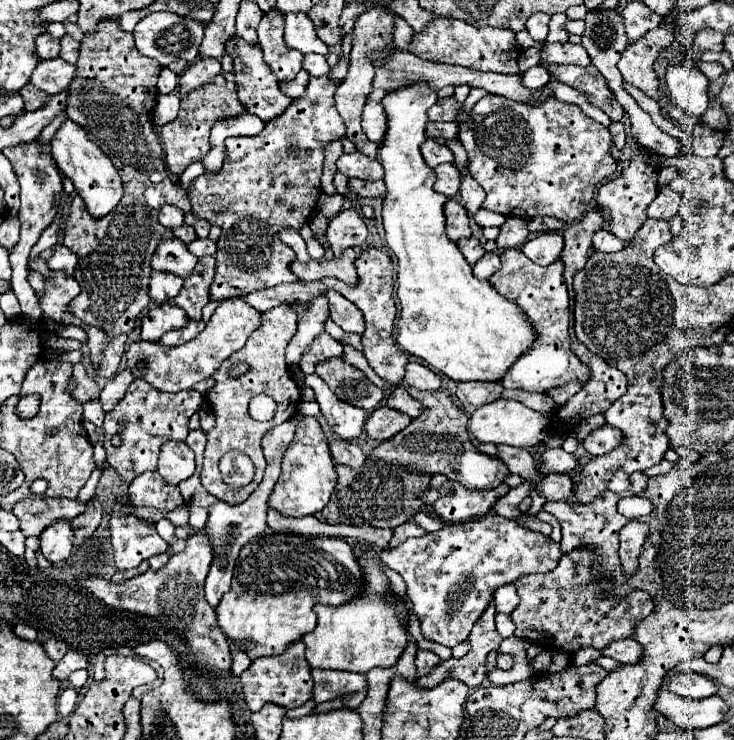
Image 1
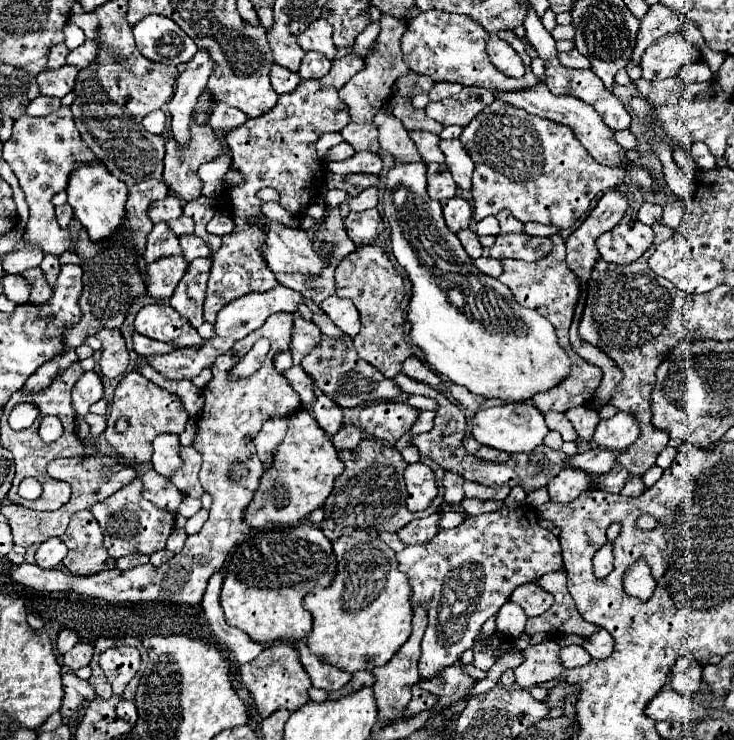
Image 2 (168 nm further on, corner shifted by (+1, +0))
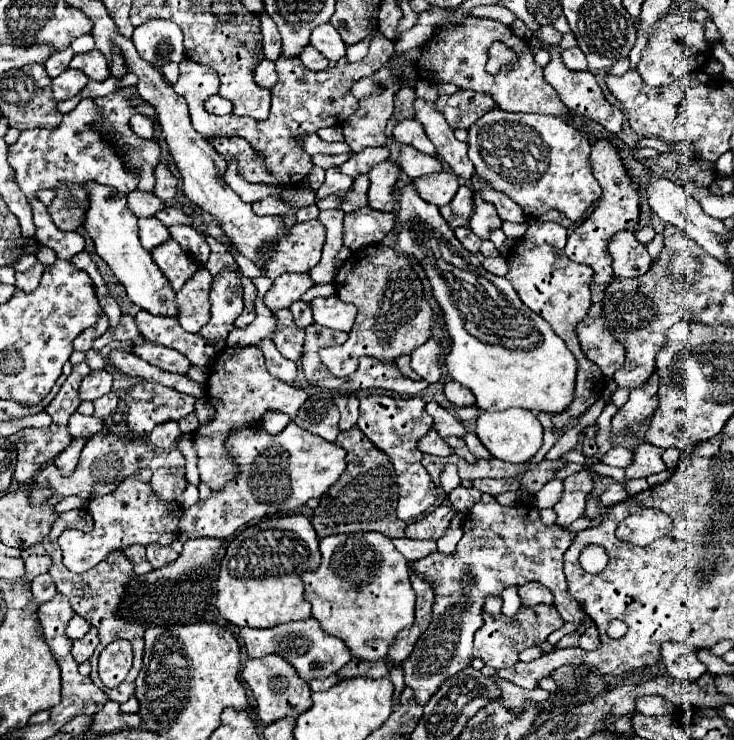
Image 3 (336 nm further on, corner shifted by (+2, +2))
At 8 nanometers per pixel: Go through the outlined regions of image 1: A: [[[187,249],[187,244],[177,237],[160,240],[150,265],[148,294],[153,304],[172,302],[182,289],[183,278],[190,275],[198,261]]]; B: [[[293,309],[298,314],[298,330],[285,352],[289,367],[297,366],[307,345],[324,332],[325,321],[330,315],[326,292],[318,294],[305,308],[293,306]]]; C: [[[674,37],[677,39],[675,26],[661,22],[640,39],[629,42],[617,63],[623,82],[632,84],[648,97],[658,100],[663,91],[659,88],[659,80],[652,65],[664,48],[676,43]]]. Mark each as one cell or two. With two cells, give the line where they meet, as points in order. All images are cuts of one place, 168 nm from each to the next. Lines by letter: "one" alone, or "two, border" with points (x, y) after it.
A: two, border (153, 270), (174, 272), (182, 278)
B: one
C: one

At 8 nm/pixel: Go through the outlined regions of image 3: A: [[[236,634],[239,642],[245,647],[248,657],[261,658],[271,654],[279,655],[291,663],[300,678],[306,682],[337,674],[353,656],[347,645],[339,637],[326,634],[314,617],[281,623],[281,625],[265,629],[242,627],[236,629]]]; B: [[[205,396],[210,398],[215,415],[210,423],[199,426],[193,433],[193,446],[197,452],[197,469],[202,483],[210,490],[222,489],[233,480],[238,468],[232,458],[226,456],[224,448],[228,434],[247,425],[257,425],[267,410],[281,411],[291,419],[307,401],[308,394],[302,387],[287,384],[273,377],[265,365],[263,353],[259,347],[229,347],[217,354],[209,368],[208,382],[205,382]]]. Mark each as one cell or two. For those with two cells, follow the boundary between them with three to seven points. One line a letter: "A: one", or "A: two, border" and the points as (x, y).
A: one
B: one

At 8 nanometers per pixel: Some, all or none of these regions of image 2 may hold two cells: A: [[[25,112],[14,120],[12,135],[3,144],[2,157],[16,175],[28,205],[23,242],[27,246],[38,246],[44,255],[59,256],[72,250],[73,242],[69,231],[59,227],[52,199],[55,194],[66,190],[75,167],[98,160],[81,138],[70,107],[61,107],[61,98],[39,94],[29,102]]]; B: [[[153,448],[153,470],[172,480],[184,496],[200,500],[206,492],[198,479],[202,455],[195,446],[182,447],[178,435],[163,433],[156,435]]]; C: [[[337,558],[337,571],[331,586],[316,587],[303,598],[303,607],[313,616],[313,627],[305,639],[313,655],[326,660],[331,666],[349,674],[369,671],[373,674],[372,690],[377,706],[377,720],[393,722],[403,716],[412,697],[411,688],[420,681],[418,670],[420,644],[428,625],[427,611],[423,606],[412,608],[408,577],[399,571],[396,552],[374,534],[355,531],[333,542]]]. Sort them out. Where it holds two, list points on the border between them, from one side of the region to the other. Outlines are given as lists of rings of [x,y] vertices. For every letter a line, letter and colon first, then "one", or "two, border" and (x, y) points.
A: two, border (60, 105), (56, 110), (42, 116), (26, 114)
B: two, border (181, 446), (178, 452), (183, 460), (183, 465), (171, 476), (172, 479)
C: two, border (413, 608), (410, 635), (384, 665), (377, 666), (369, 671)

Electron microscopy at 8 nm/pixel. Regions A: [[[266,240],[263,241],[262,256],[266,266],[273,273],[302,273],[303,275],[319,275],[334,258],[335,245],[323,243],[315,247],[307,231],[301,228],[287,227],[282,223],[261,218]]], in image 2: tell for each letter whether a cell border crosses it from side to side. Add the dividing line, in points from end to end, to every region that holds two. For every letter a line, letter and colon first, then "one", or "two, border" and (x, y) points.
A: one

